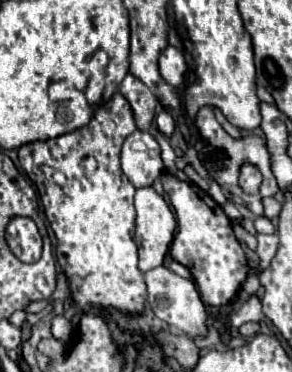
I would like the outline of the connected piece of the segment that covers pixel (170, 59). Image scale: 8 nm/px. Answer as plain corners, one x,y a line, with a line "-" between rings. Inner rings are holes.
167,47
167,49
161,53
159,69
161,69
163,79
165,79
169,85
179,87
179,85
183,83
183,79
185,79
185,71
187,71
187,63
185,63
183,53
181,53
177,47

